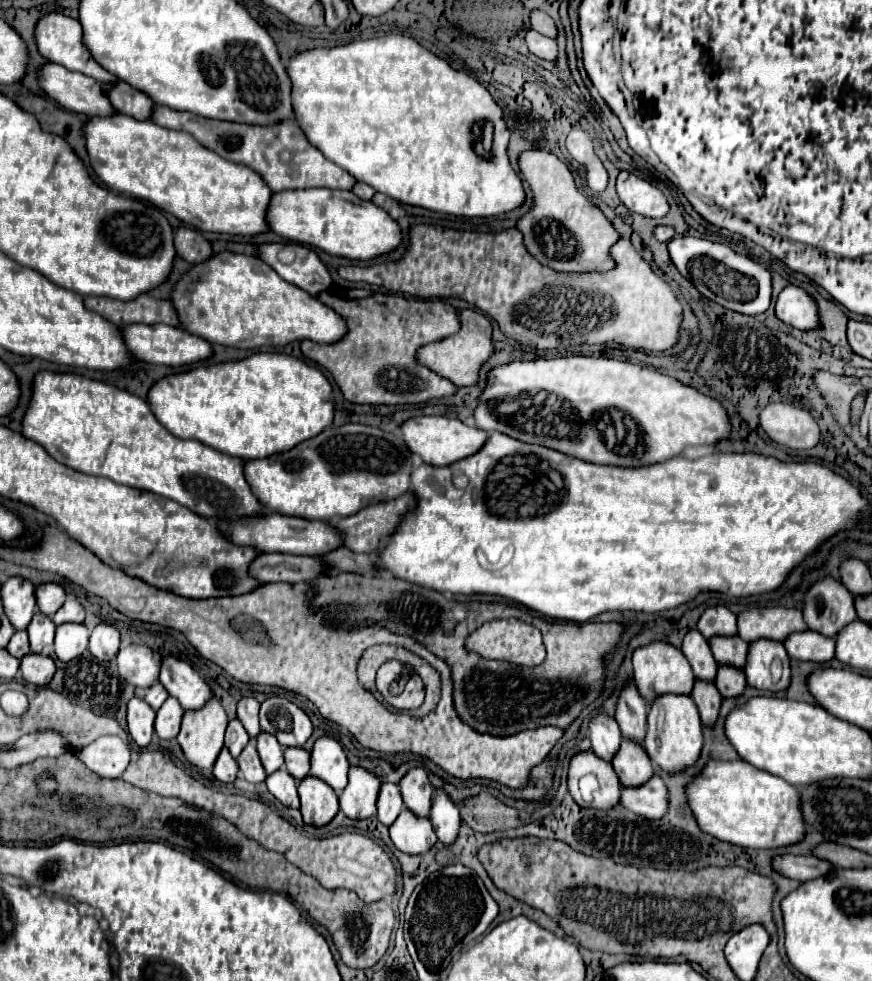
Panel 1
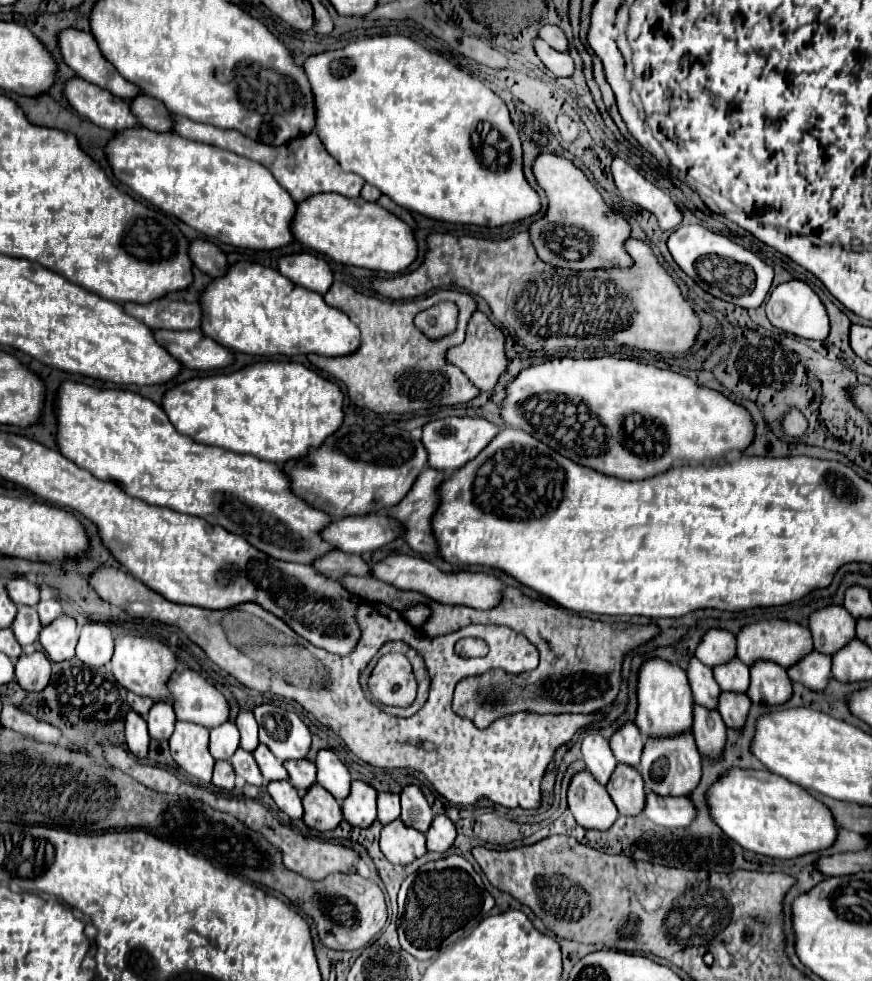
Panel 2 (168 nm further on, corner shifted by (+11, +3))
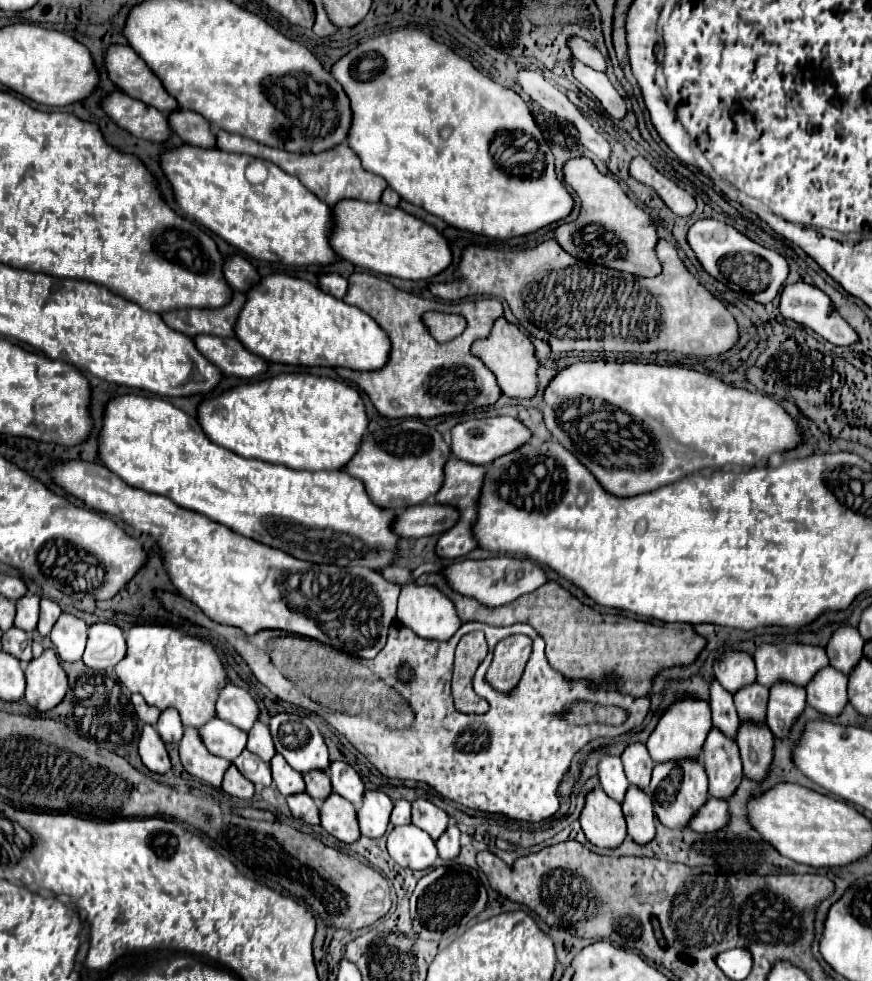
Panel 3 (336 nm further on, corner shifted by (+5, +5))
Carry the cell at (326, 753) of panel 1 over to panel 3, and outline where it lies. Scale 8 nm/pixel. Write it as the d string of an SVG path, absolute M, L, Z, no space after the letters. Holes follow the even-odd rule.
M333 762L329 768L329 778L331 778L333 792L347 798L355 808L359 808L365 786L359 774L353 770L353 766L349 766L347 762Z

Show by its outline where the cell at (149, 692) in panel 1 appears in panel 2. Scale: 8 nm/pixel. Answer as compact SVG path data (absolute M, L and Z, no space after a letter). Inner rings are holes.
M129 692L129 694L127 694L127 704L131 706L133 712L137 712L137 714L141 714L141 716L147 716L147 712L149 712L151 706L153 706L153 700Z

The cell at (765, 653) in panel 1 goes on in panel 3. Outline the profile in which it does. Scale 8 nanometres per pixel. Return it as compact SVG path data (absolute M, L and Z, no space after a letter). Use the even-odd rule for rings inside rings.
M775 682L769 688L769 702L767 702L767 726L775 736L783 736L795 718L805 708L805 688L795 686L791 682Z

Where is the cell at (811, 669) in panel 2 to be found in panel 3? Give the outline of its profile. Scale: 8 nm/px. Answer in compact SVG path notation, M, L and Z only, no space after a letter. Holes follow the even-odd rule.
M833 666L821 668L805 686L807 704L817 712L837 716L847 704L847 676Z

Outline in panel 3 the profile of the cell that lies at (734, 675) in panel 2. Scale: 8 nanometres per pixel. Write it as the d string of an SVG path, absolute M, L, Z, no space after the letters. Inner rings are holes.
M759 682L747 684L739 688L733 694L739 718L755 718L755 722L765 722L763 710L767 706L767 688L761 686Z

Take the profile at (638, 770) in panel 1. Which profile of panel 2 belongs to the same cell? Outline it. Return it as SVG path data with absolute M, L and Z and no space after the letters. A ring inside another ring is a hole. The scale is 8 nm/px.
M619 764L607 784L607 792L621 816L639 816L645 808L645 790L641 774L625 764Z

